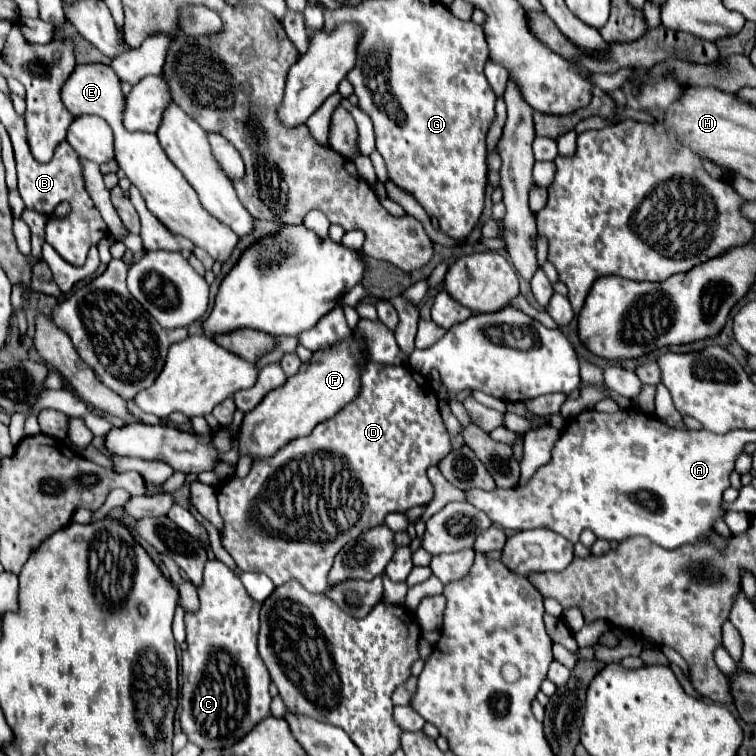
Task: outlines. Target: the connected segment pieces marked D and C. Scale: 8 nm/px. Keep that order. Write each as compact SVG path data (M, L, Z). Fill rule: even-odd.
M364 363L360 365L360 393L354 401L350 401L336 417L328 419L328 421L322 421L314 427L314 431L306 437L300 437L300 439L294 439L290 441L286 447L282 447L276 455L272 455L270 459L266 461L254 461L252 463L252 469L250 473L244 477L244 479L230 479L228 483L220 485L218 487L218 503L220 503L220 515L224 517L226 521L226 529L224 529L224 547L226 551L232 555L232 559L236 561L236 565L242 569L242 571L256 571L256 573L264 573L268 575L276 585L282 585L286 581L290 581L292 577L298 579L308 591L312 593L324 593L326 591L326 577L328 577L328 571L332 569L332 561L336 557L336 553L352 539L356 539L360 533L368 531L368 529L374 529L378 525L384 523L384 517L388 513L406 513L408 509L412 507L418 507L418 505L424 505L424 503L430 503L432 495L434 495L434 489L426 477L426 469L430 465L436 465L440 459L444 459L448 453L450 453L450 437L446 433L446 427L444 427L444 421L440 417L440 411L438 411L438 397L436 397L436 391L432 387L424 387L424 381L428 381L426 377L422 377L420 373L412 371L410 367L406 365L378 365L378 363ZM266 483L268 483L268 531L264 527L260 527L258 523L252 521L252 515L250 515L250 507L256 499L262 497L262 493L266 491Z
M212 559L204 567L204 583L198 587L200 609L196 613L186 613L186 643L188 649L182 653L182 687L180 687L180 729L186 733L188 741L198 745L202 751L226 749L240 741L250 729L260 721L268 719L270 713L270 675L264 667L256 641L258 641L258 613L260 603L254 601L242 581L218 559Z

